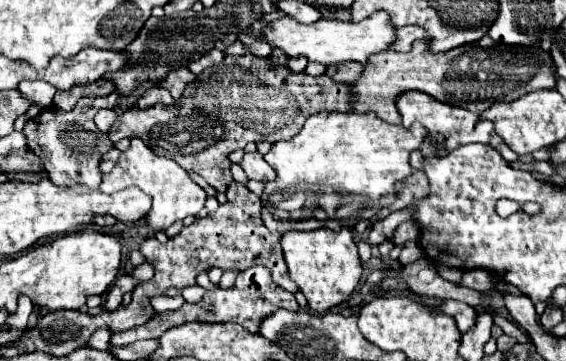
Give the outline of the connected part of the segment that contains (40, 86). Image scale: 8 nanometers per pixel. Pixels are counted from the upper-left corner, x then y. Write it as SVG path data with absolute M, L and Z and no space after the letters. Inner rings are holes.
M22 80L20 86L18 86L18 90L26 98L34 100L34 104L40 106L42 110L48 108L48 106L52 106L52 98L54 98L54 92L56 92L56 88L52 88L44 80Z

